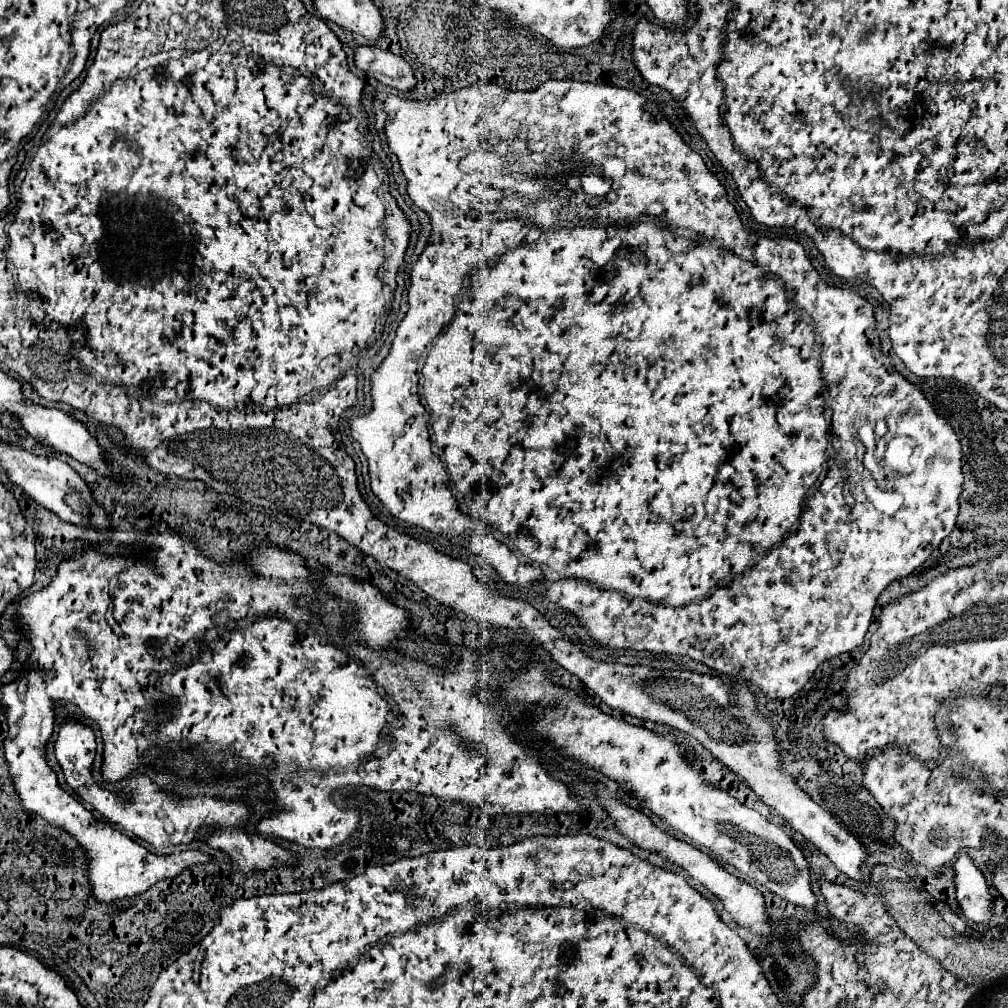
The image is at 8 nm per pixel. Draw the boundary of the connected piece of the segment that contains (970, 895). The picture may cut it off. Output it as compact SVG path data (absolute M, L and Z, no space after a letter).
M961 855L955 861L955 885L963 915L975 923L987 923L993 915L993 895L983 873L967 855Z

